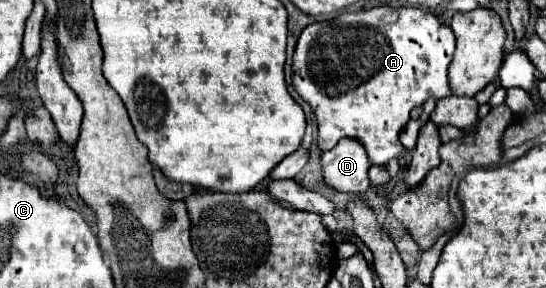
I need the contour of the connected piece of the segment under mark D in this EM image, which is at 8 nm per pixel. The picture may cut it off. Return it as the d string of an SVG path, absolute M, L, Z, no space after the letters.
M344 137L330 151L322 153L324 181L336 191L348 195L360 195L370 187L368 169L370 159L360 141Z

